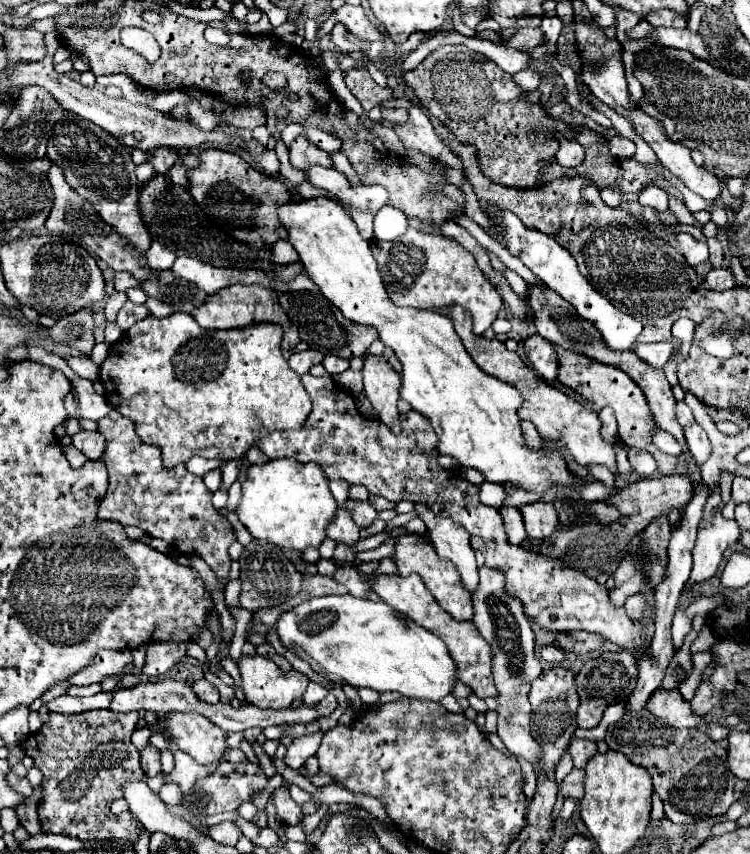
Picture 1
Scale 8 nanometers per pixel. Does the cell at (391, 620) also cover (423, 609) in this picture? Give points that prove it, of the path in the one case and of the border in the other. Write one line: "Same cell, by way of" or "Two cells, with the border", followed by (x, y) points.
Two cells, with the border (381, 601), (389, 604), (397, 612), (408, 616), (413, 622), (426, 628), (429, 632), (443, 640), (451, 658), (453, 658), (456, 664), (458, 681)

